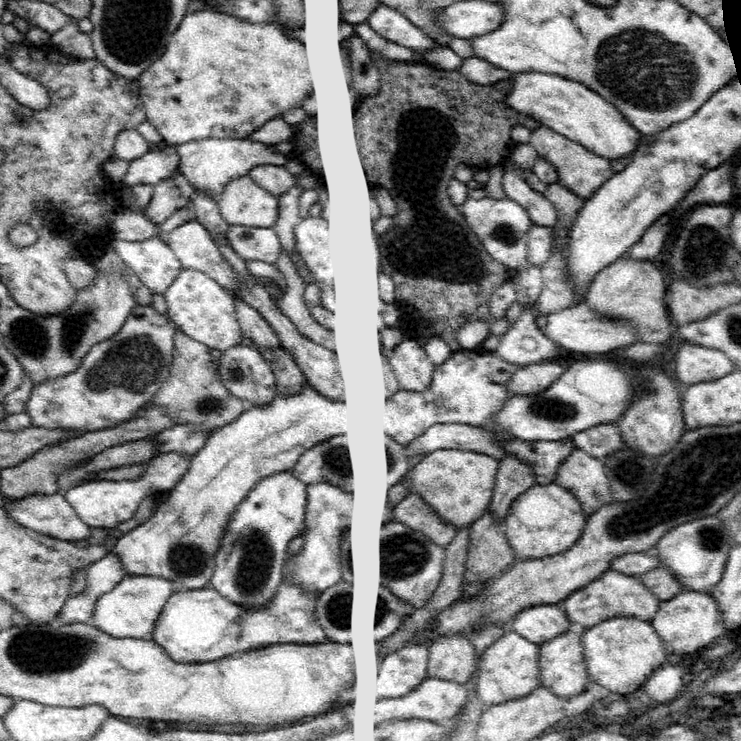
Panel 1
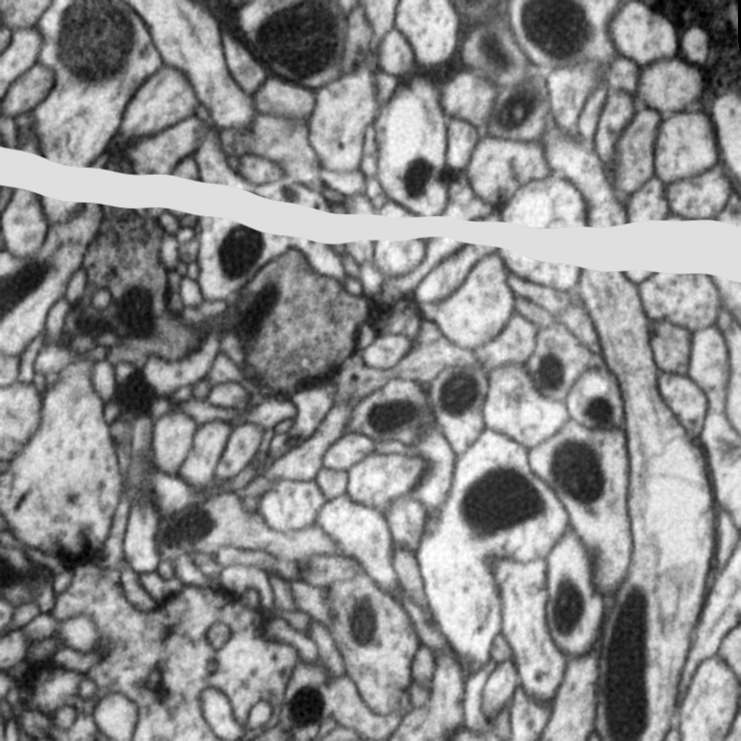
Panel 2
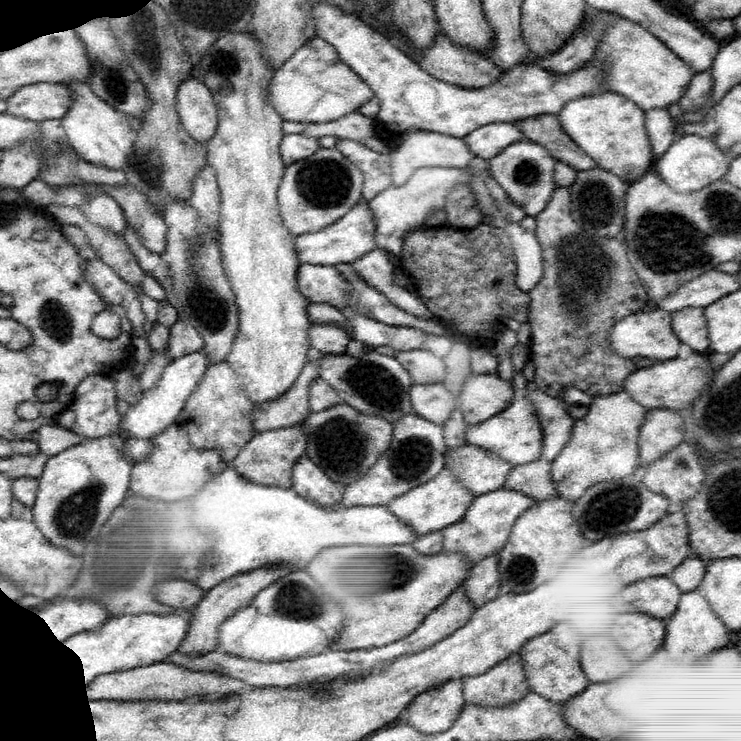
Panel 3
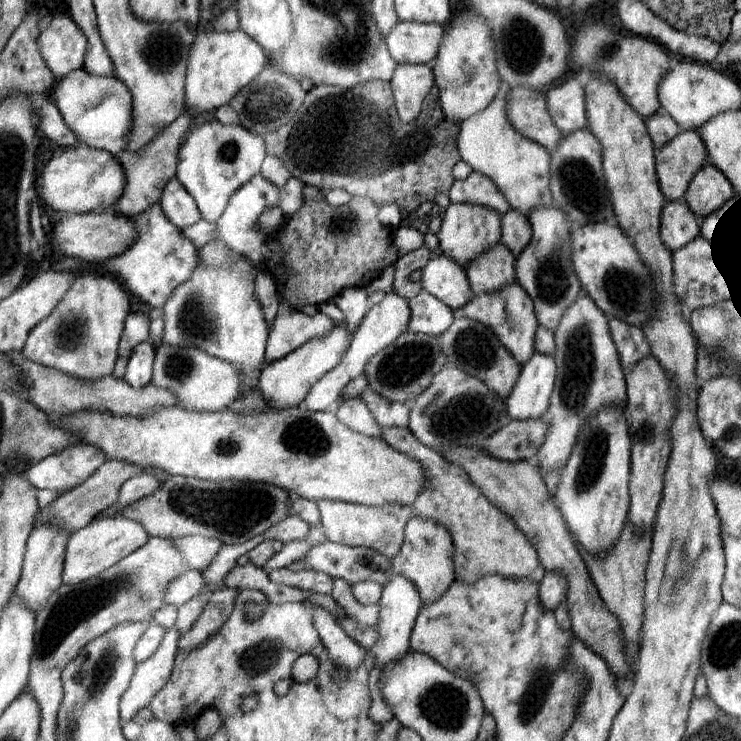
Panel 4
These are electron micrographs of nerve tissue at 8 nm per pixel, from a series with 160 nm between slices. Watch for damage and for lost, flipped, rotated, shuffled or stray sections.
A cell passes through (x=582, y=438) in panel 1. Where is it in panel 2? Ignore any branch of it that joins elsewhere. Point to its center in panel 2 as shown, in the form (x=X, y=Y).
(x=463, y=140)

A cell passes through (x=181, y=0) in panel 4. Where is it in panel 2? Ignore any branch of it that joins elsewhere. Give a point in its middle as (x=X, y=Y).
(x=100, y=49)

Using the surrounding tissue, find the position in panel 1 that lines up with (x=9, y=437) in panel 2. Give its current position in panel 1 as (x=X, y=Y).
(x=277, y=19)

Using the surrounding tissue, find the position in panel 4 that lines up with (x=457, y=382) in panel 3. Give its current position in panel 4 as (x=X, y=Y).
(x=405, y=290)

